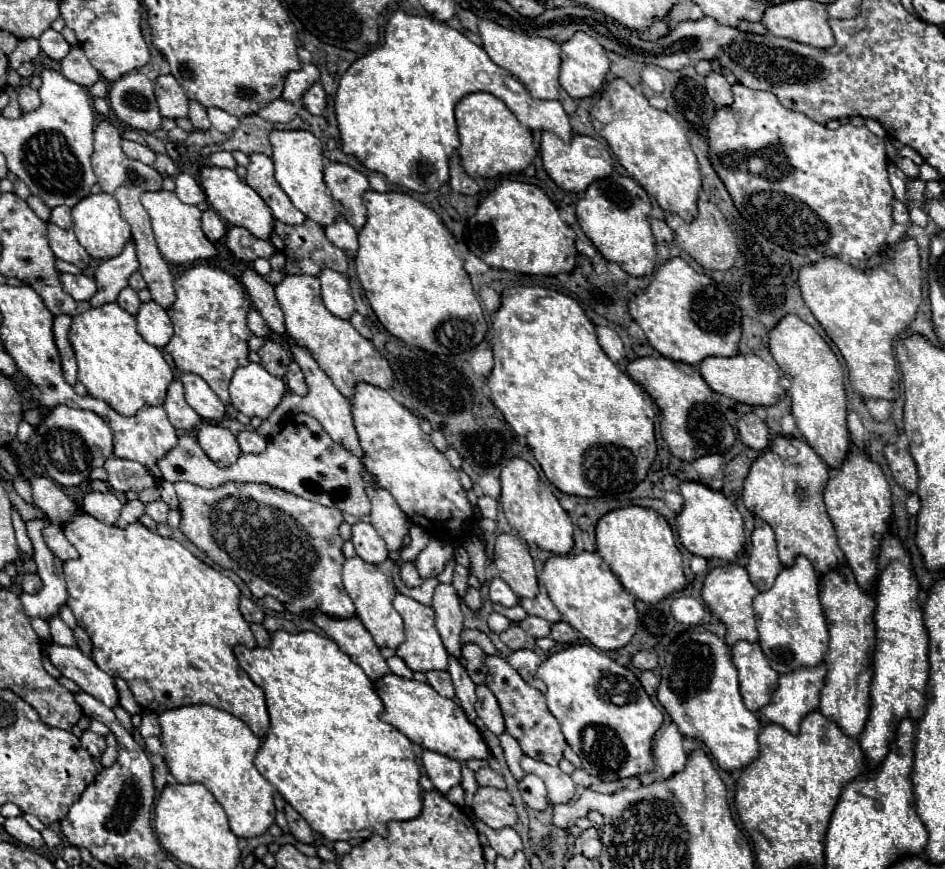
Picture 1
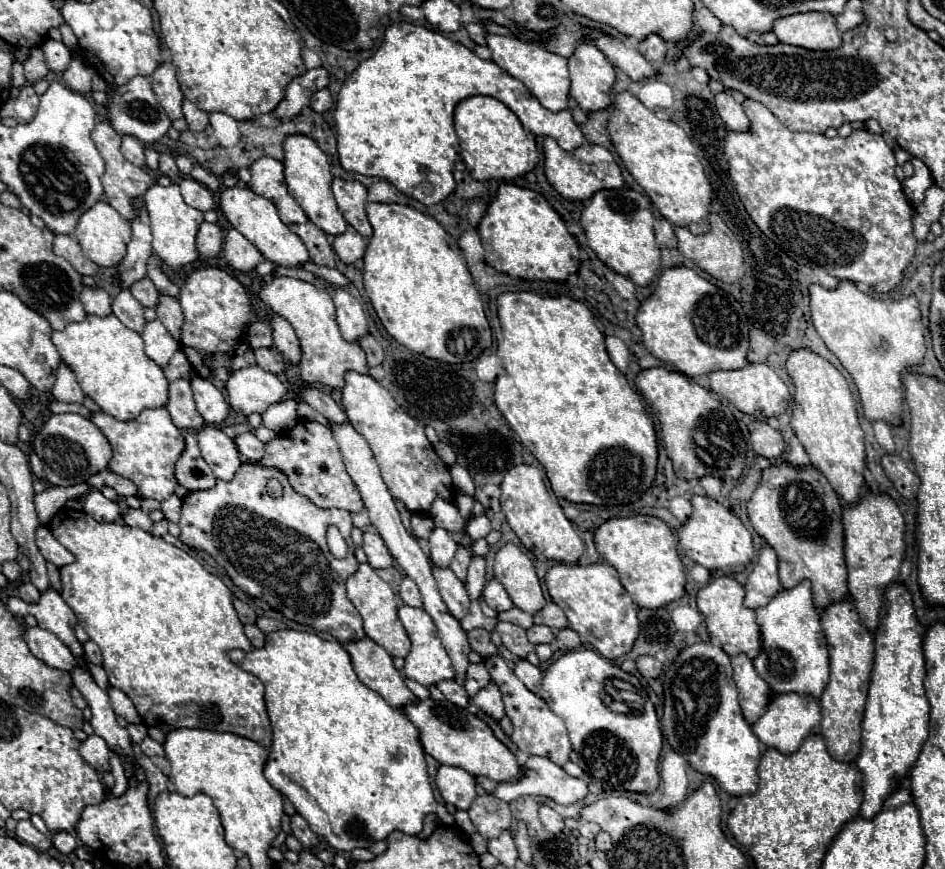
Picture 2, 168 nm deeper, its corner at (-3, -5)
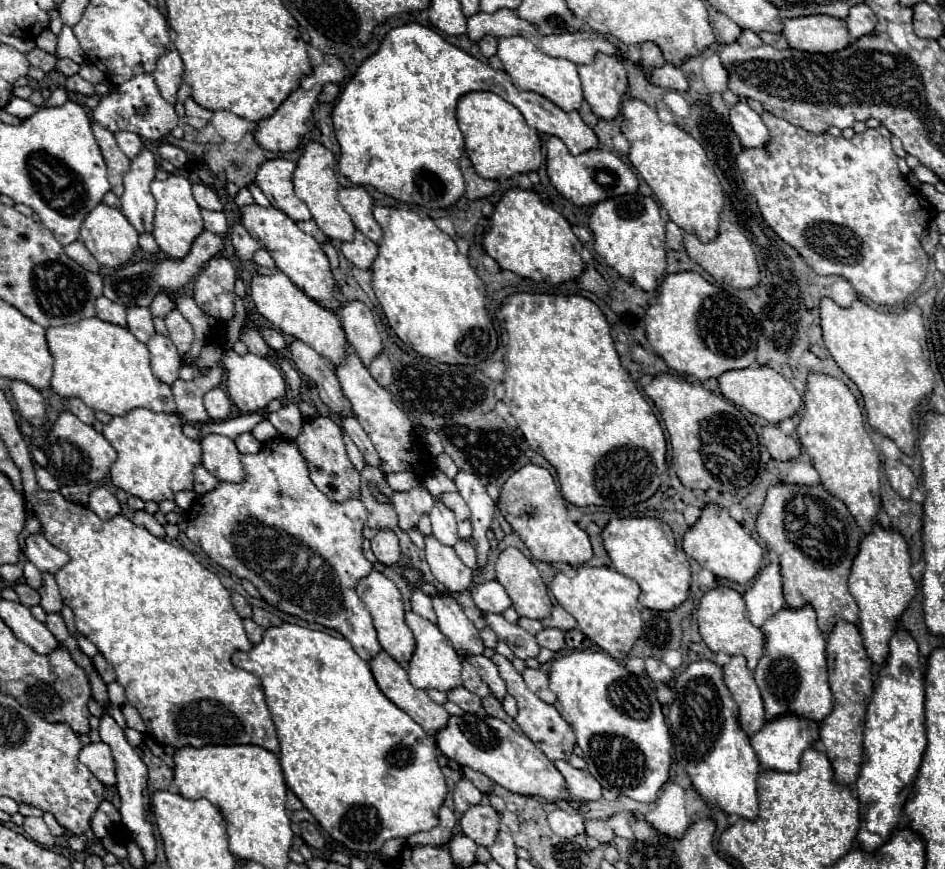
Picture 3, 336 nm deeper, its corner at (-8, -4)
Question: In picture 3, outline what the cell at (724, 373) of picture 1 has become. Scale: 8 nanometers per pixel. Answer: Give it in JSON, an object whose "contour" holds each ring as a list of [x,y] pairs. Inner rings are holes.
{"contour":[[[748,367],[738,371],[726,371],[724,375],[720,375],[718,381],[720,381],[720,391],[728,401],[744,407],[746,411],[758,417],[764,417],[768,423],[774,423],[774,425],[786,417],[792,417],[802,405],[802,399],[794,389],[794,385],[784,375],[780,375],[770,367]]]}

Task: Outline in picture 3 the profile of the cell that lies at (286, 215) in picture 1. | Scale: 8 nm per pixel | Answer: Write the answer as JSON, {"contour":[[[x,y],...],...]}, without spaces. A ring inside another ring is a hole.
{"contour":[[[270,159],[260,165],[256,175],[256,185],[272,201],[272,205],[284,211],[292,221],[312,219],[304,201],[300,201],[292,187],[292,175],[296,165],[288,159]]]}

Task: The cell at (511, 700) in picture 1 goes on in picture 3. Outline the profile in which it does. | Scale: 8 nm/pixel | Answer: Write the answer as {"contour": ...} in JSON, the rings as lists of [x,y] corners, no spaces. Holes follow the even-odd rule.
{"contour":[[[494,653],[492,657],[492,663],[498,667],[498,673],[500,677],[506,681],[506,687],[508,687],[508,693],[516,699],[518,703],[518,715],[516,715],[516,723],[520,725],[522,733],[550,759],[550,761],[556,761],[556,759],[564,759],[564,761],[570,761],[572,753],[574,753],[574,745],[576,745],[576,737],[570,729],[570,725],[562,719],[562,715],[558,713],[558,709],[554,705],[548,705],[544,701],[540,701],[524,683],[522,675],[514,669],[514,665],[500,653]]]}

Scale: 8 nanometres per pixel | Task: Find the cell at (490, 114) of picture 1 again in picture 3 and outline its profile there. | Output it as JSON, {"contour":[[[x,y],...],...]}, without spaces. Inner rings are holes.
{"contour":[[[490,91],[468,93],[458,101],[456,117],[460,131],[464,133],[468,159],[472,161],[480,177],[502,179],[502,177],[514,177],[520,173],[538,171],[542,163],[540,135],[536,129],[528,127],[522,113],[500,95]]]}

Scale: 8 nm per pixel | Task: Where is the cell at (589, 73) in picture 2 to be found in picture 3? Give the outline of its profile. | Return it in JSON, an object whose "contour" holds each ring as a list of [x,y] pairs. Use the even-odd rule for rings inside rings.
{"contour":[[[596,53],[588,65],[578,65],[584,99],[600,119],[614,119],[620,113],[622,95],[628,89],[626,69],[620,59]]]}

